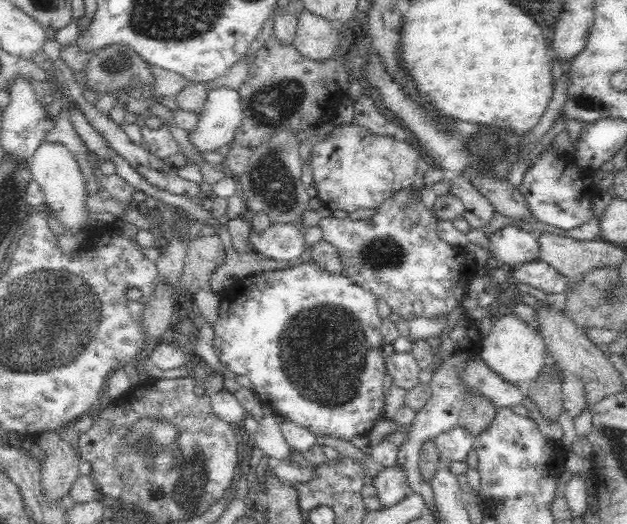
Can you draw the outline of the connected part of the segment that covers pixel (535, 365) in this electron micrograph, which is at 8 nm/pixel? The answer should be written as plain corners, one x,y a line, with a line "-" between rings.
514,312
498,318
492,325
489,334
480,340
478,356
506,382
524,389
529,388
536,381
536,376
542,368
545,368
546,360
549,358
543,337

